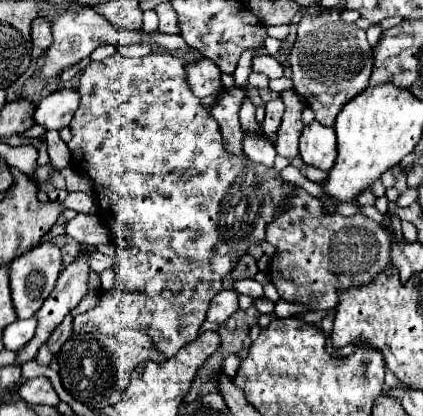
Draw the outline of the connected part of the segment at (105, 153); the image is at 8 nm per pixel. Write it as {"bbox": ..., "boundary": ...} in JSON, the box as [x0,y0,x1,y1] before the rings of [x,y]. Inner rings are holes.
{"bbox":[67,53,295,357],"boundary":[[[113,53],[111,57],[107,57],[103,61],[91,61],[81,73],[77,91],[81,95],[81,101],[79,101],[79,109],[75,111],[73,121],[69,125],[73,131],[73,139],[67,143],[67,147],[71,149],[71,155],[73,155],[73,167],[77,165],[83,173],[87,173],[93,179],[93,183],[99,189],[97,191],[99,201],[111,213],[111,221],[113,221],[111,231],[113,231],[113,237],[117,237],[117,239],[113,239],[113,243],[117,245],[117,255],[115,255],[115,259],[117,259],[117,265],[115,265],[117,283],[115,283],[113,291],[101,293],[101,299],[99,299],[95,309],[89,309],[89,311],[73,317],[73,331],[75,333],[97,331],[97,333],[105,333],[105,335],[113,335],[121,329],[145,331],[153,339],[155,347],[165,357],[173,357],[181,347],[185,347],[187,343],[191,343],[199,335],[199,327],[205,321],[209,299],[213,295],[217,295],[217,291],[223,289],[223,285],[221,285],[223,277],[227,273],[231,273],[231,269],[235,267],[239,257],[251,245],[265,241],[265,227],[273,221],[275,209],[283,205],[283,201],[293,193],[295,187],[281,183],[279,173],[275,169],[267,169],[263,165],[257,165],[247,157],[231,157],[225,153],[221,133],[219,133],[219,125],[215,123],[215,119],[211,115],[205,115],[205,109],[201,107],[199,99],[189,91],[189,85],[185,83],[183,61],[171,53],[149,53],[149,55],[139,57],[139,59],[131,59],[131,57],[123,57],[119,53]]]}

